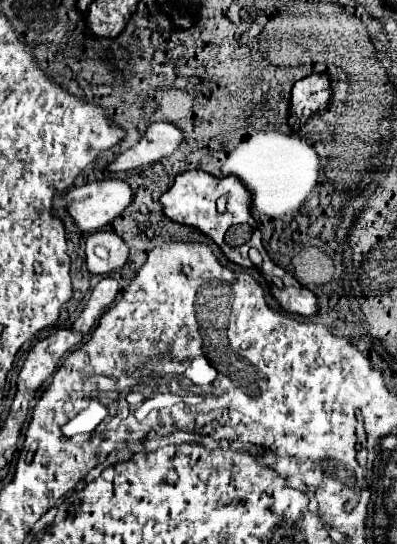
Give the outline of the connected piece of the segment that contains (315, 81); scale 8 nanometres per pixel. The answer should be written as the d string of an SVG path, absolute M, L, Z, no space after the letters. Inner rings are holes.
M314 73L298 81L292 89L292 103L290 103L290 123L302 125L310 115L322 111L330 101L332 89L328 75Z

